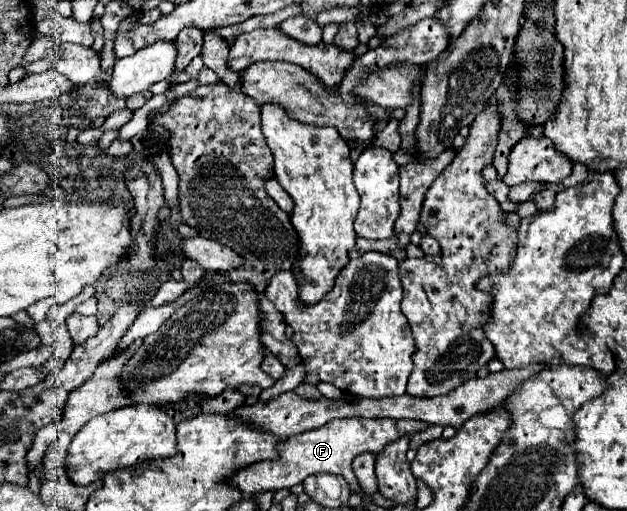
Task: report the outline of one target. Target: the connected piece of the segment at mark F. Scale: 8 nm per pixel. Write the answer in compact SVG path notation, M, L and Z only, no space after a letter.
M337 418L331 420L329 424L305 432L305 434L297 434L297 436L289 436L277 450L279 450L279 460L263 460L263 462L255 462L253 466L247 466L243 470L239 470L233 476L233 484L245 492L245 494L255 494L255 492L265 492L265 490L281 490L281 488L291 488L295 484L301 484L307 476L311 474L321 474L321 472L329 472L329 474L341 474L347 478L347 482L351 484L351 490L359 490L357 478L351 470L351 462L355 456L371 452L377 454L381 452L387 444L391 444L393 440L407 436L407 434L415 434L415 432L423 432L429 424L421 422L421 420L393 420L393 418Z

